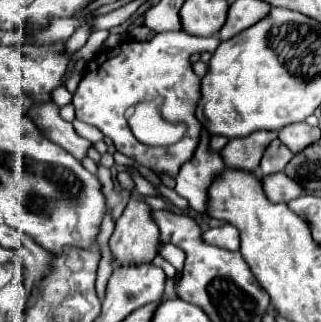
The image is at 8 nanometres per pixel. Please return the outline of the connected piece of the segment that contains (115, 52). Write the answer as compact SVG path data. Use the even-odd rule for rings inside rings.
M170 31L158 33L150 41L122 41L114 49L100 51L84 71L84 77L72 97L76 117L88 125L98 127L106 137L110 137L116 149L128 157L134 157L148 169L158 169L168 175L178 175L182 163L186 163L200 141L202 125L196 119L196 103L200 101L200 77L192 71L190 57L194 53L214 53L220 45L218 35L212 37L196 37L186 31ZM145 97L145 103L162 99L162 115L168 121L184 121L188 125L186 135L174 143L164 147L148 147L140 143L128 125L136 105Z

